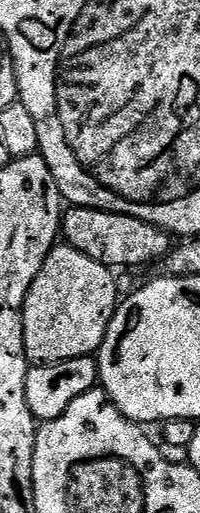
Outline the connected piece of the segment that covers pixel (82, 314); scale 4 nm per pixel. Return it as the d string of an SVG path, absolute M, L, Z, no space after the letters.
M65 242L56 243L51 253L45 258L45 262L41 266L41 270L37 274L37 278L31 283L31 289L27 292L27 297L23 303L23 341L25 342L25 350L27 351L27 359L32 365L37 364L56 364L57 362L65 362L73 358L81 358L82 356L95 356L99 347L103 344L105 334L109 330L109 322L113 318L115 309L121 303L121 291L119 292L119 284L115 281L116 273L107 265L97 262L93 258L89 258L85 254L81 254L81 250L70 248Z

